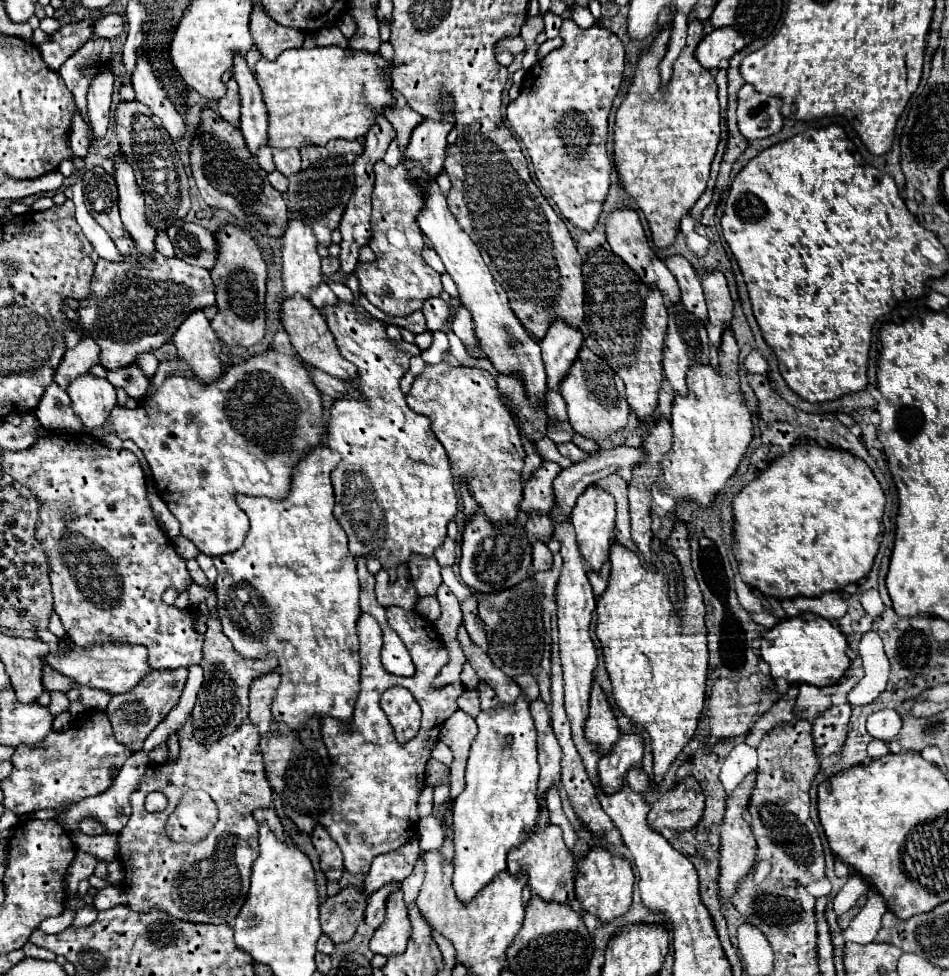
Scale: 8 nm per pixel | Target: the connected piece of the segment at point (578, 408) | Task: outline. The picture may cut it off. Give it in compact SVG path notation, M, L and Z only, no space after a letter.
M588 347L580 349L572 369L560 385L560 395L568 403L568 423L580 437L602 443L608 437L622 433L628 423L628 403L622 379L600 357L588 351Z

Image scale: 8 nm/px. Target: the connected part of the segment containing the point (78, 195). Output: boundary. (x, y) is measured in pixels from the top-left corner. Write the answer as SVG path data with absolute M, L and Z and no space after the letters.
M78 181L72 186L72 201L75 205L75 217L82 229L82 233L90 239L90 245L94 247L94 253L98 253L100 259L108 261L120 261L122 255L116 249L114 241L108 237L108 233L90 217L86 211L86 197L84 197L84 188L82 181Z

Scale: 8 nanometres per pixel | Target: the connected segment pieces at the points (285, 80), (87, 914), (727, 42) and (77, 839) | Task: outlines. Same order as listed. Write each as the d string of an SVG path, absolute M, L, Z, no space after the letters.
M342 47L286 49L276 61L256 63L256 81L268 107L268 143L280 149L304 143L324 145L330 139L354 141L368 133L376 119L396 103L390 75L394 63L368 51Z
M86 905L84 909L80 909L76 915L74 915L74 921L70 925L70 929L78 929L78 927L88 927L94 919L96 919L96 909L92 905Z
M714 29L696 49L696 59L706 69L716 69L722 59L730 59L744 47L744 37L732 29Z
M74 829L72 831L72 841L74 841L78 851L92 853L98 861L112 863L118 857L118 839L116 839L116 835L112 837L112 835L104 833L104 835L98 835L98 837L90 837L90 835L84 835L78 829Z

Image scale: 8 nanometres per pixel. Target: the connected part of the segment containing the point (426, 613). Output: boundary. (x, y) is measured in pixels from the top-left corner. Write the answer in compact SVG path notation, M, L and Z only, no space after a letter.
M436 596L423 597L416 605L416 611L424 617L424 619L434 622L440 615L440 605Z

